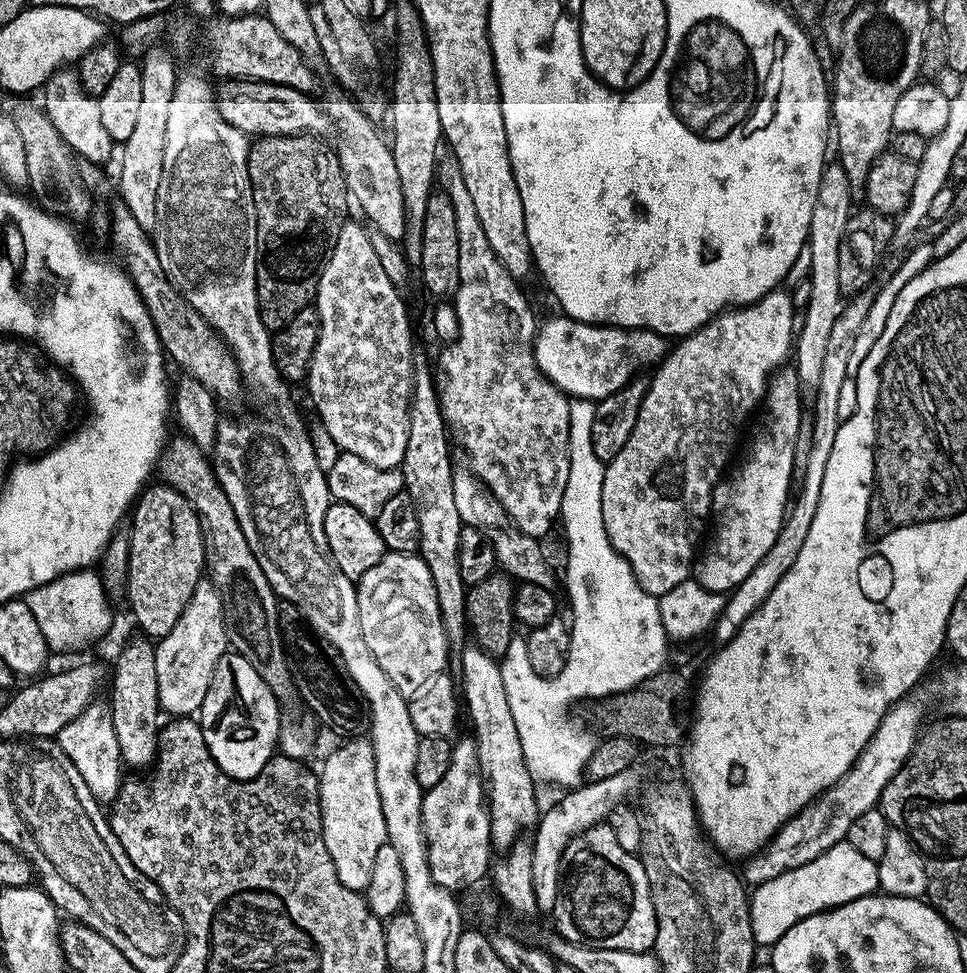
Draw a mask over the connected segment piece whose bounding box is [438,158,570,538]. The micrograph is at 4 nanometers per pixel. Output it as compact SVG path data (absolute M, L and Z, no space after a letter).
M455 158L447 159L439 161L438 184L439 187L440 184L444 187L441 188L443 195L448 196L454 206L454 218L458 232L458 290L454 297L454 307L458 314L458 334L455 340L445 347L448 349L440 356L440 372L438 368L440 409L451 439L455 441L458 448L458 443L460 443L461 450L468 455L467 467L471 468L472 473L488 487L489 491L494 494L494 498L498 502L502 502L506 514L510 514L510 518L523 532L537 538L544 538L544 535L551 530L552 523L557 523L562 506L562 494L566 490L566 482L570 478L570 458L568 457L568 435L570 434L570 410L568 406L570 400L538 370L536 359L532 353L532 342L536 338L538 319L536 320L535 314L532 313L527 298L520 293L521 285L513 280L512 275L502 266L502 262L498 262L494 250L490 250L490 242L486 242L486 230L482 226L482 222L478 222L478 210L474 210L474 201L470 198L470 190L466 190L466 182L462 178L462 170L458 166L458 162Z

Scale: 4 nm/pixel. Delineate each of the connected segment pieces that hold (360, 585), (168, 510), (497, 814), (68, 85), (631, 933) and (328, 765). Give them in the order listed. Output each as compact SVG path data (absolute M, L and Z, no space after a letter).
M385 551L378 566L370 566L370 570L362 574L362 578L356 584L356 597L360 636L366 638L366 646L370 646L370 654L374 654L386 678L394 682L396 689L405 698L412 697L415 692L422 690L422 686L426 686L426 682L430 682L430 678L445 671L448 663L446 630L442 626L442 618L434 594L434 578L430 578L430 570L419 554Z
M163 482L154 484L140 493L130 516L132 528L126 581L132 616L148 638L159 638L174 630L206 572L200 515L179 490Z
M475 646L465 647L464 653L460 657L462 658L462 672L459 673L458 680L462 685L462 700L466 705L466 716L472 719L472 728L476 731L474 739L478 750L478 762L480 763L480 773L484 779L488 813L492 819L492 843L497 849L507 850L521 839L523 832L520 831L523 828L531 829L537 823L536 791L538 788L532 775L526 770L522 742L518 742L518 726L514 726L514 717L510 714L510 702L506 702L506 694L510 688L509 685L504 685L504 676L500 673L501 665L498 663L497 657L490 656Z
M68 66L61 67L53 72L51 78L44 83L42 95L44 95L43 110L50 118L50 122L54 122L54 128L58 130L58 134L62 134L68 149L81 160L89 160L92 164L101 166L107 165L107 160L112 156L114 141L110 138L110 133L102 127L102 114L98 111L97 97L83 89L78 72Z
M606 822L595 824L580 836L574 836L560 858L558 898L551 915L556 919L555 931L570 943L595 948L647 952L656 947L656 915L650 898L650 882L646 882L644 861L635 852L627 852Z
M348 738L341 748L336 748L324 760L324 769L319 769L320 809L322 810L322 826L326 850L330 850L330 858L334 858L334 870L338 870L338 882L359 893L363 893L370 882L370 874L374 870L374 858L378 850L386 843L386 818L382 818L382 798L378 798L378 778L376 777L376 759L371 739Z

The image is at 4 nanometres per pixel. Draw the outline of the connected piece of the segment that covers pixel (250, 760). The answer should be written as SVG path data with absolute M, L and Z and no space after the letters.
M229 651L218 662L214 670L214 678L210 682L210 690L206 690L206 698L198 713L202 738L206 738L206 746L218 762L218 766L233 780L253 780L266 766L266 762L277 751L280 739L280 718L282 709L276 701L277 693L273 685L266 681L265 673L260 672L255 664L250 663L234 651Z

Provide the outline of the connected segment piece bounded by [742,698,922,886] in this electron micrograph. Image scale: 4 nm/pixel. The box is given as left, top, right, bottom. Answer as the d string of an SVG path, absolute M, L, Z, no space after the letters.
M905 698L894 705L884 715L870 742L866 745L854 766L834 787L817 796L811 804L796 816L787 820L765 848L749 857L743 864L743 881L750 886L770 881L779 874L789 872L806 862L813 861L830 846L843 843L847 837L850 823L866 810L874 808L880 801L881 790L905 763L920 736L921 708Z

